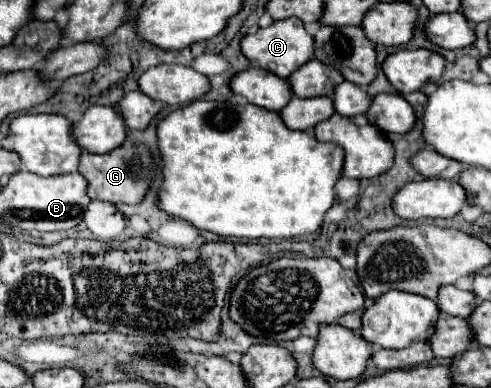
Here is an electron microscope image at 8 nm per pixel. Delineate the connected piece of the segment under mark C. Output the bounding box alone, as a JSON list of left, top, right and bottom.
[240,17,312,79]

